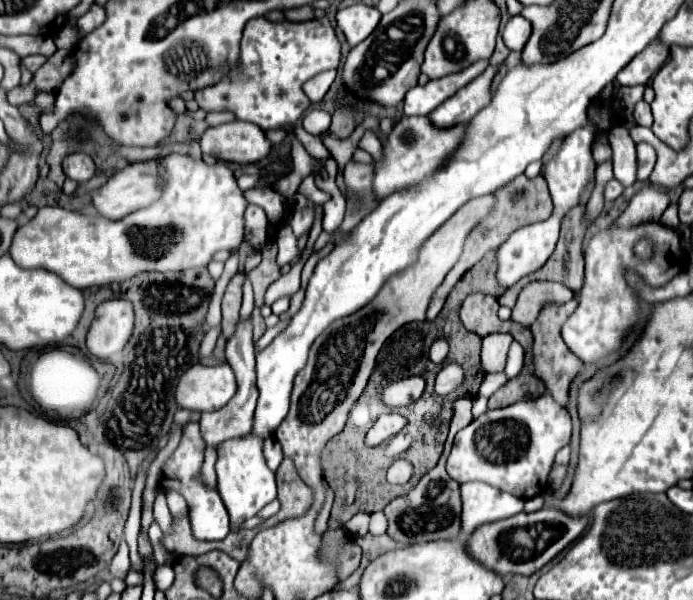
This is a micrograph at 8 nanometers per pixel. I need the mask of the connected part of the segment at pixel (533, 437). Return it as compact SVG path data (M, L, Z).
M546 392L536 400L522 400L474 418L456 434L446 472L452 480L458 480L458 484L478 480L524 500L534 498L546 492L554 456L570 442L570 434L570 414L552 400L550 392Z

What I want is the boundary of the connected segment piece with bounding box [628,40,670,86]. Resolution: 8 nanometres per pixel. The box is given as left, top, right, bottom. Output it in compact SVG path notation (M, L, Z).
M656 40L628 64L628 86L644 86L652 74L666 62L670 50L664 44L656 44Z

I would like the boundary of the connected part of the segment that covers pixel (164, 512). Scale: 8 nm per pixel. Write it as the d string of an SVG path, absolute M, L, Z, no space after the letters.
M156 486L156 500L154 500L154 518L158 520L162 532L168 532L170 530L170 524L172 524L172 516L170 516L170 510L166 506L166 494L160 486Z

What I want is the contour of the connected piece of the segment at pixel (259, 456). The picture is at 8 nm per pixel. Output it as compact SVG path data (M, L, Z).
M250 434L242 438L224 440L216 446L218 492L220 498L224 500L224 506L228 508L232 526L240 526L244 520L256 516L258 510L262 510L268 502L276 498L276 478L274 472L266 466L262 446L264 442L260 440L260 436L250 436Z

